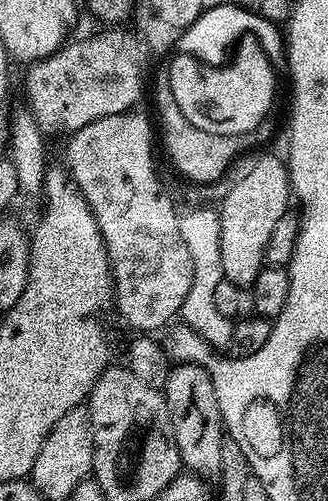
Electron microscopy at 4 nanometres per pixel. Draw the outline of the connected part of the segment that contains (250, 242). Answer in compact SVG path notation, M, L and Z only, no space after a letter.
M276 155L255 156L256 164L229 189L224 200L218 203L220 212L220 228L222 229L222 269L224 278L229 279L234 286L241 289L251 288L258 277L258 273L265 267L264 254L266 245L270 242L270 233L278 220L290 210L290 184L288 182L288 168L285 160Z

